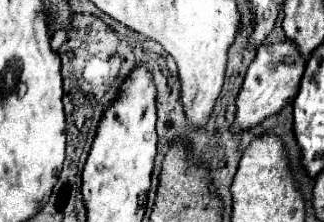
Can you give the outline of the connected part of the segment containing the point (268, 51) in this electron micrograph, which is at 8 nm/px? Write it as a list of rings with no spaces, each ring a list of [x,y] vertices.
[[[283,38],[275,44],[263,44],[257,50],[257,58],[251,62],[243,88],[237,96],[237,116],[233,130],[243,132],[251,126],[257,126],[261,120],[265,120],[271,114],[277,114],[287,102],[291,102],[297,96],[297,86],[301,84],[301,74],[305,72],[305,58],[293,46],[289,38]]]

